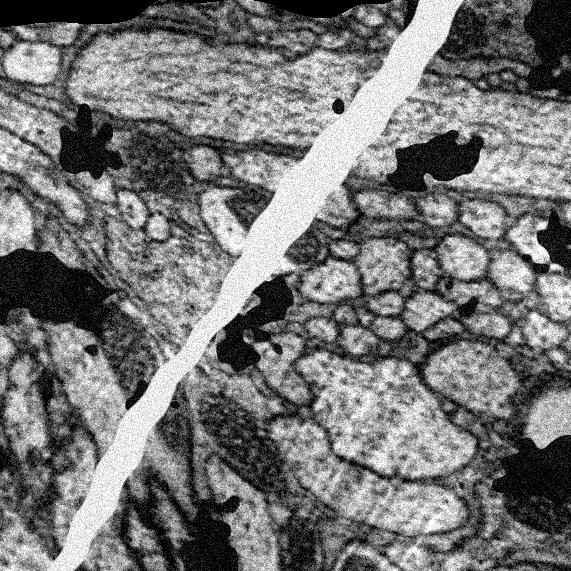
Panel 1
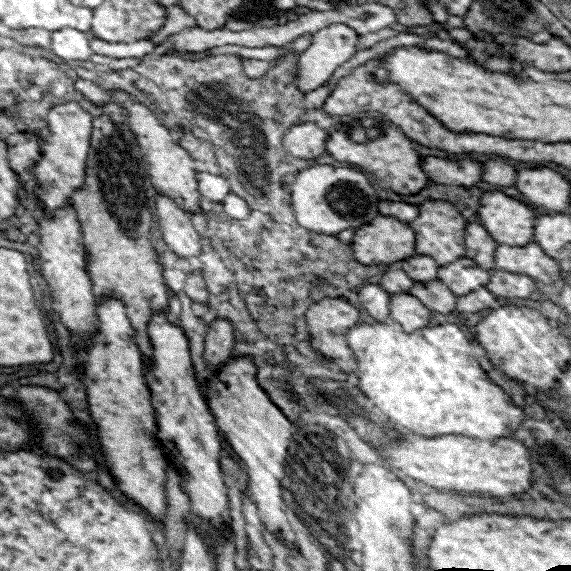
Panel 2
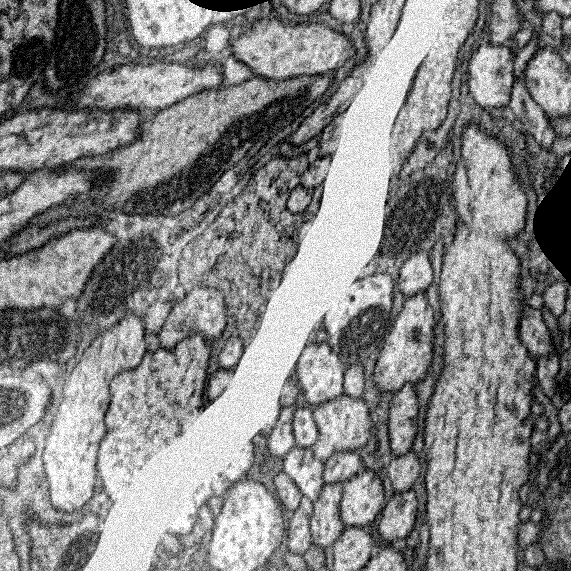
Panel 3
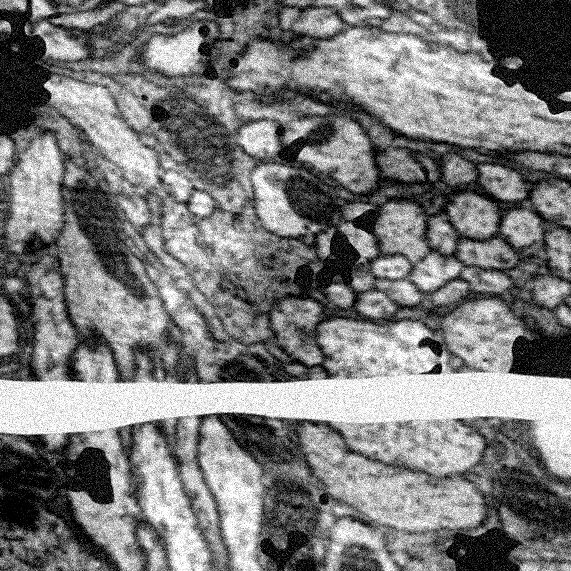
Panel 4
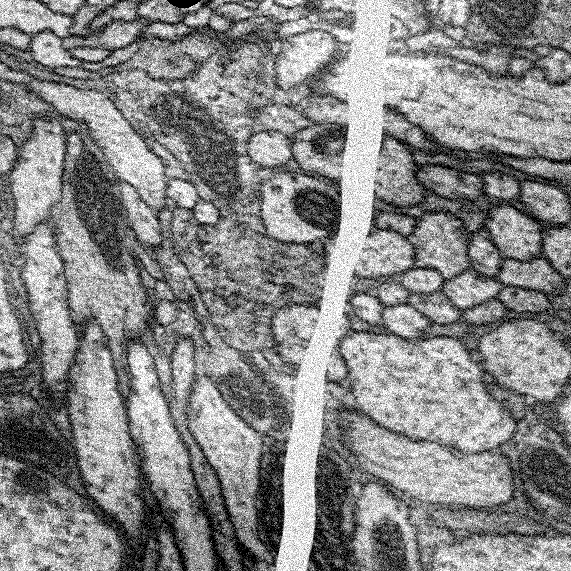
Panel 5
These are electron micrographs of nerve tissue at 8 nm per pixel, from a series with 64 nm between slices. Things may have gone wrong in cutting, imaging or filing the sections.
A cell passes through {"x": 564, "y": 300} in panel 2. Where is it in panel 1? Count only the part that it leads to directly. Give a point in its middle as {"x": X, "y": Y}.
{"x": 540, "y": 332}

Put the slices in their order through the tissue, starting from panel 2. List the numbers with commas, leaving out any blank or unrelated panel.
2, 5, 4, 3, 1

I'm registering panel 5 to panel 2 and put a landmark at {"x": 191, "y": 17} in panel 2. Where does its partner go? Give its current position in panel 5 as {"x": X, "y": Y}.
{"x": 162, "y": 24}

